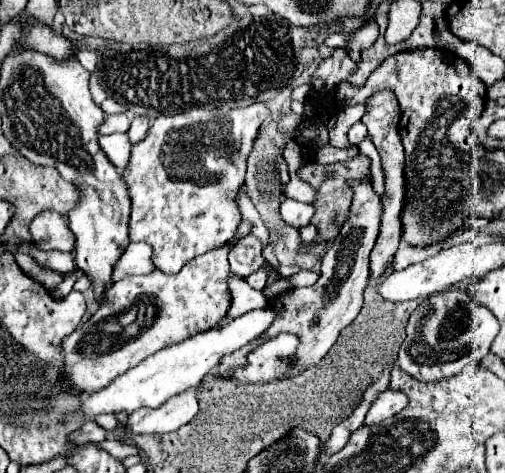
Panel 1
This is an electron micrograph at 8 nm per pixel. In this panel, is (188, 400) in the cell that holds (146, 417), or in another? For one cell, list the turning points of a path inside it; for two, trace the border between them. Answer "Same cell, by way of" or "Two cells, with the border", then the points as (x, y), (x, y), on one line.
Same cell, by way of (163, 419)

